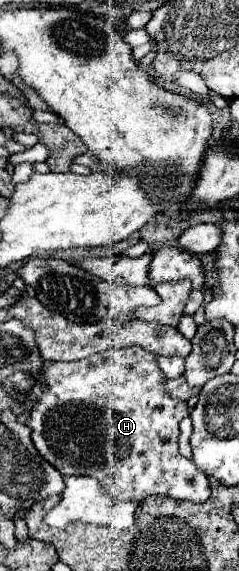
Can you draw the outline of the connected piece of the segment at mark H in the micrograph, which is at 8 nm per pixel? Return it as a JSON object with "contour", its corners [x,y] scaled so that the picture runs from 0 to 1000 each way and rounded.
{"contour":[[[485,566],[469,576],[460,590],[435,590],[435,597],[460,594],[460,611],[335,632],[209,636],[159,671],[117,685],[134,720],[109,744],[134,751],[142,783],[259,832],[402,835],[427,853],[502,877],[594,877],[628,867],[703,867],[720,874],[854,881],[879,867],[870,835],[820,811],[762,800],[745,790],[745,744],[787,727],[787,709],[686,688],[678,671],[695,660],[661,650],[653,622],[628,622],[628,615],[603,615],[594,608],[510,608],[510,569]]]}

